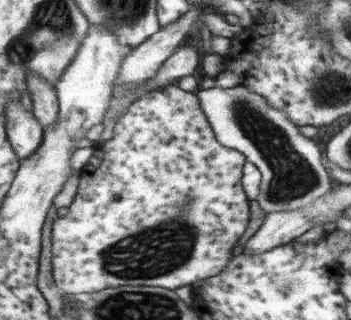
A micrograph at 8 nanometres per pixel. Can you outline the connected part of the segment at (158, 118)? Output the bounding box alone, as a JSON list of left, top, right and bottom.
[53,85,250,298]

